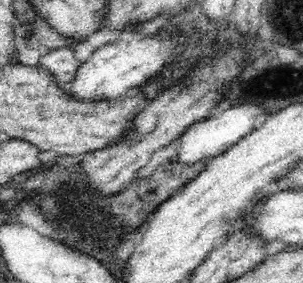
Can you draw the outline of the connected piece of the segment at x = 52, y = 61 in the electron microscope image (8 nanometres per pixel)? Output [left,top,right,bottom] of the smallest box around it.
[37,47,81,84]

